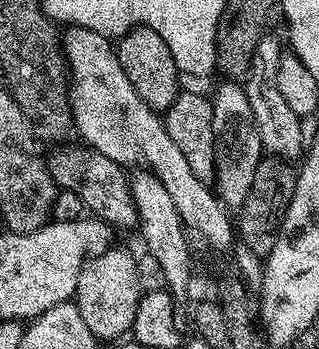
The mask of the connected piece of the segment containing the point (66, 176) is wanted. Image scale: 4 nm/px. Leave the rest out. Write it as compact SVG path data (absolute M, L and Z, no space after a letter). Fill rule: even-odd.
M86 143L78 144L56 148L59 150L51 158L49 156L46 158L45 164L47 170L51 172L51 180L59 189L68 189L77 194L83 209L90 211L98 220L106 221L116 230L134 230L138 226L139 216L131 198L128 174L123 174L126 173L124 166L109 159L109 155L101 155L101 151L91 148ZM67 147L68 149L63 149Z

